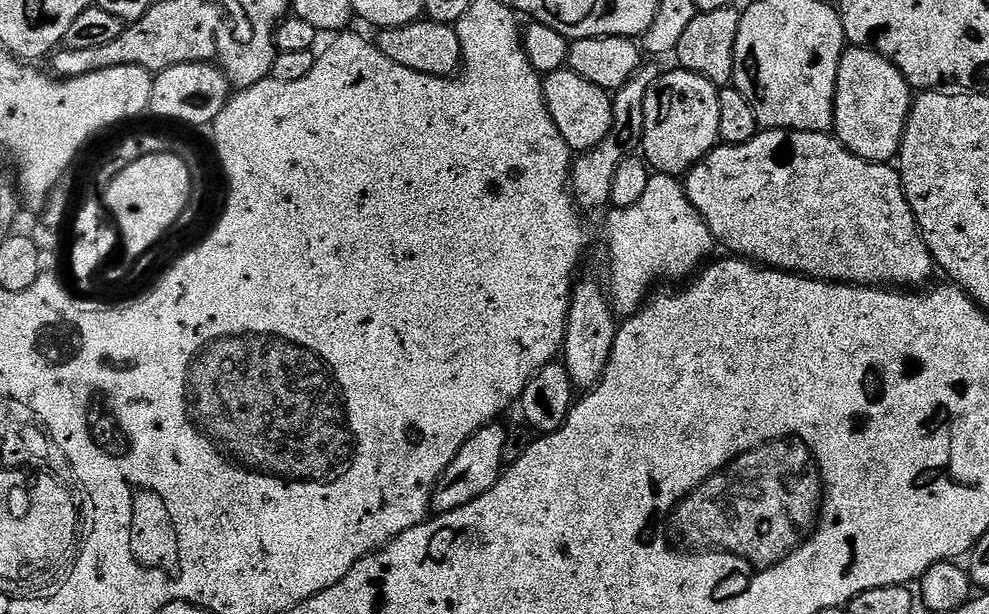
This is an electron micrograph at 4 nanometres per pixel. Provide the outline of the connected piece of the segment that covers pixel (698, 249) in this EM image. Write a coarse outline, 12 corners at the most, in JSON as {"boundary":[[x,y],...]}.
{"boundary":[[649,175],[609,213],[610,299],[621,317],[655,280],[683,281],[714,249],[675,176]]}

